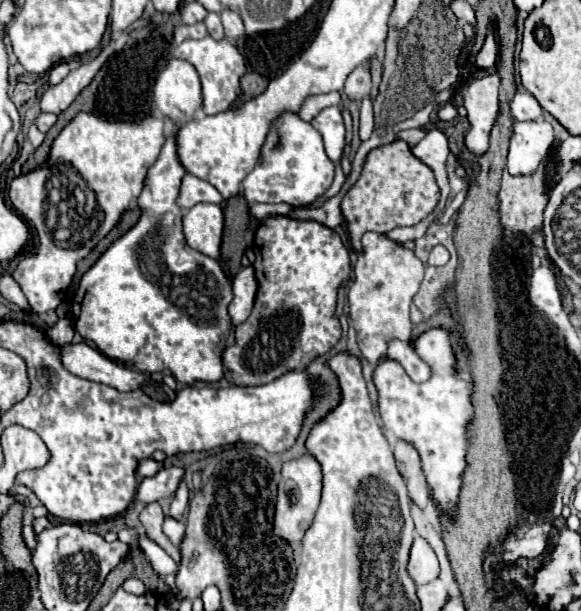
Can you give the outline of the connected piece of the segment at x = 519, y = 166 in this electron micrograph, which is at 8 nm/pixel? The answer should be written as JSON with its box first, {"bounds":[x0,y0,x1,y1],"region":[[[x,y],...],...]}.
{"bounds":[508,120,554,176],"region":[[[546,120],[516,122],[510,138],[508,172],[512,176],[532,176],[554,146],[554,130]]]}

